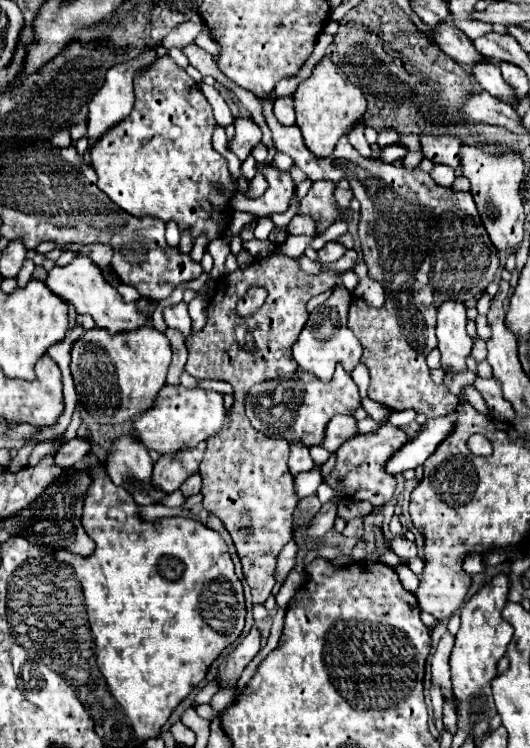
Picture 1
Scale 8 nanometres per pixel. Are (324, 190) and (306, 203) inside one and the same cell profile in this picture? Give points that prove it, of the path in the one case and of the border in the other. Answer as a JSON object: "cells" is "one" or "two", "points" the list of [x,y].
{"cells":"one","points":[[320,205]]}

